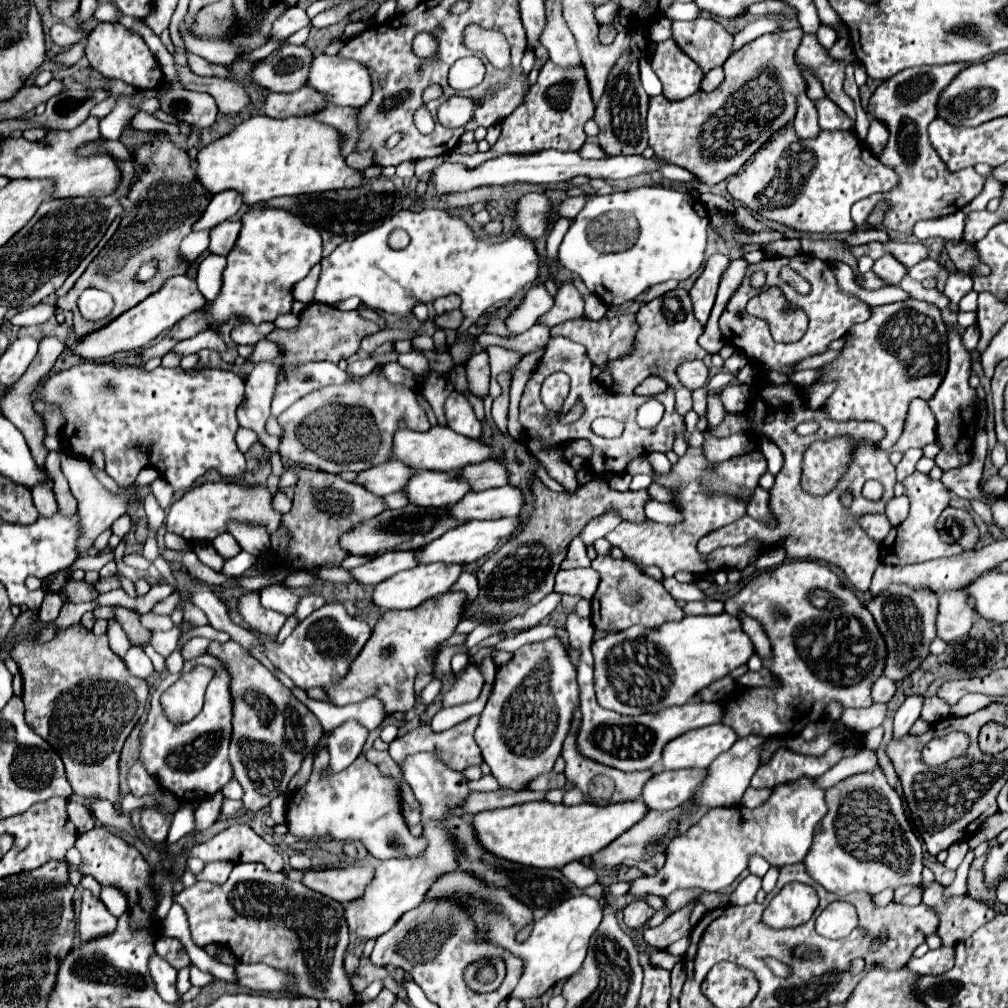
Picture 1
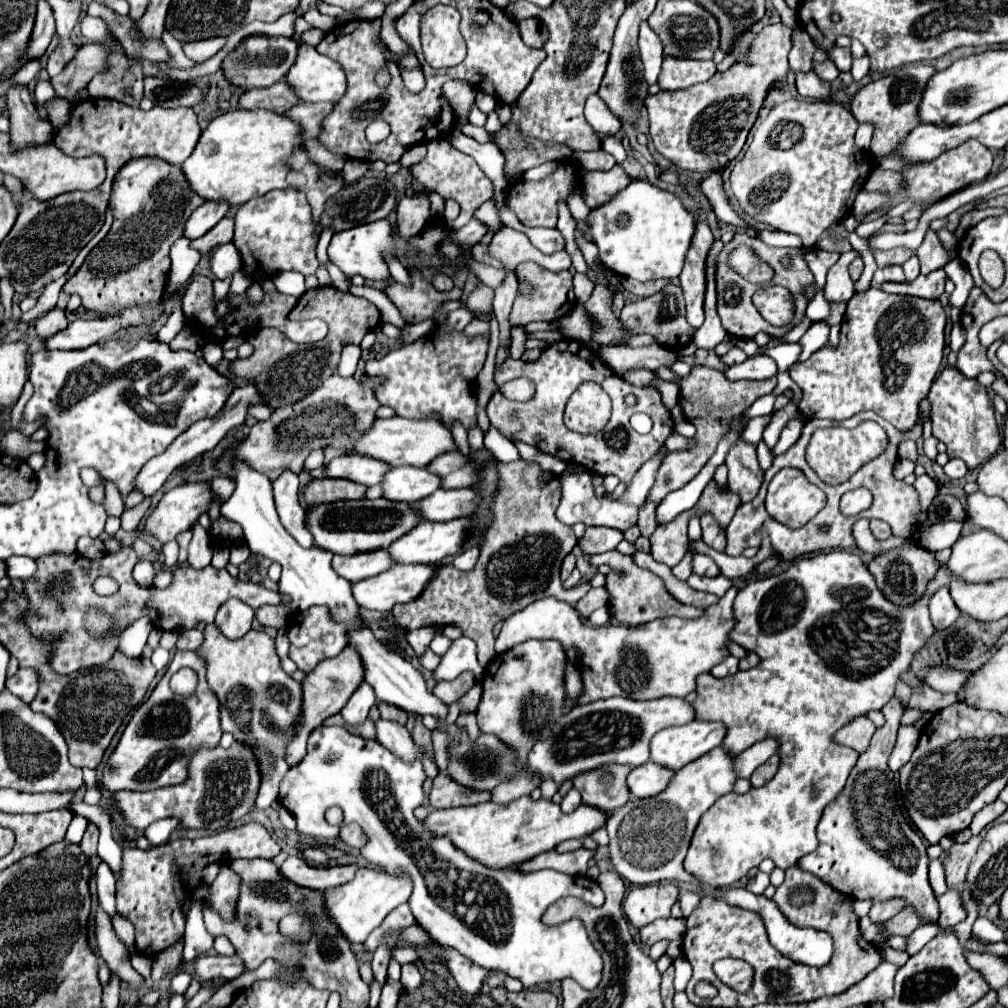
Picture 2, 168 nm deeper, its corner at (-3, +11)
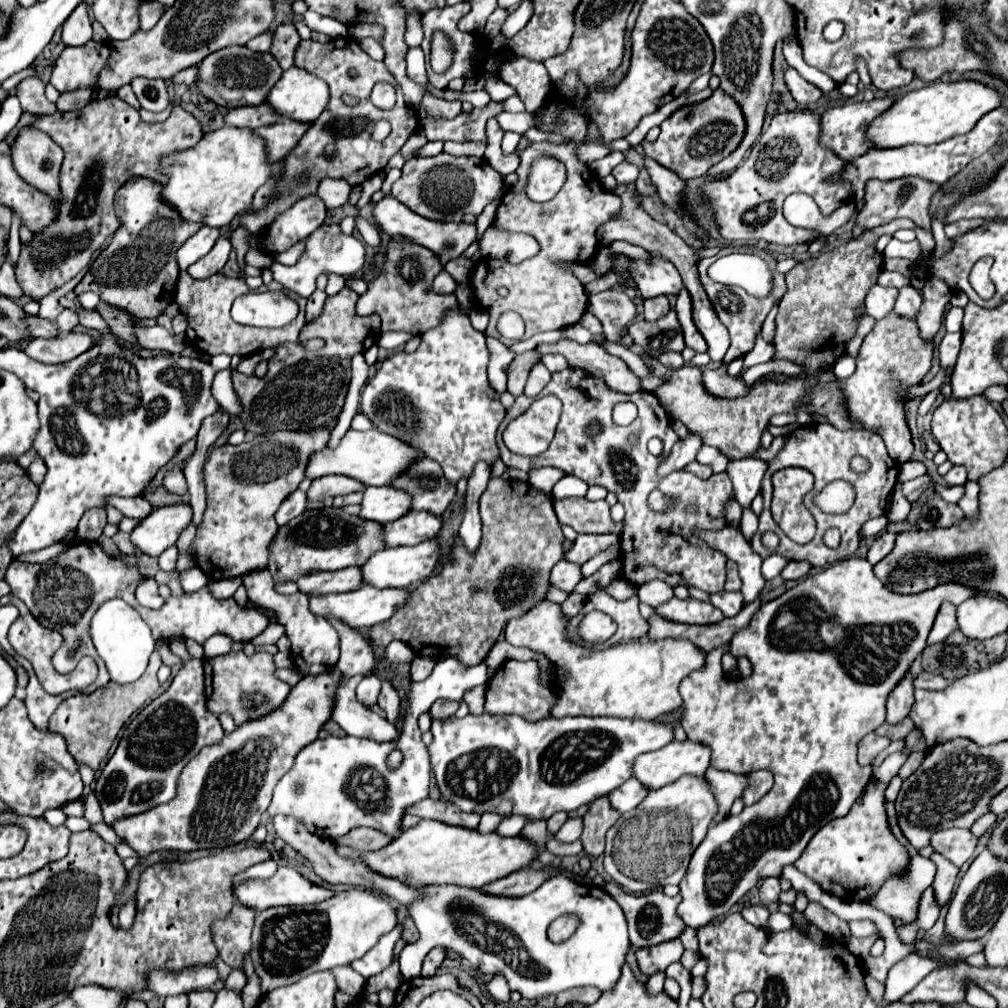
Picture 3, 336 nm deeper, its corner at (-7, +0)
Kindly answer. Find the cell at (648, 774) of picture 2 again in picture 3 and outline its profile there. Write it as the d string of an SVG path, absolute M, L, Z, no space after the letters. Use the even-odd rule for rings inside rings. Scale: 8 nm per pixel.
M629 778L625 784L621 784L609 794L609 800L613 808L617 808L619 812L629 812L637 808L645 800L647 794L649 794L649 788L645 788L645 784L641 784L635 778Z

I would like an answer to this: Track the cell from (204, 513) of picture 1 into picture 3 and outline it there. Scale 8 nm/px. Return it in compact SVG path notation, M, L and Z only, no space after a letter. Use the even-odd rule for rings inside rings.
M187 502L157 508L131 532L131 542L139 546L143 554L157 558L177 542L181 532L189 526L191 516L193 512Z

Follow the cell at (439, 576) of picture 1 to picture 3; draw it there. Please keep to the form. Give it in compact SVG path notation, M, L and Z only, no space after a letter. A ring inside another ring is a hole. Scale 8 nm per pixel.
M369 584L353 590L353 592L345 592L345 594L327 594L325 598L321 596L313 596L313 600L309 600L309 610L313 614L319 614L319 616L327 616L327 614L333 614L341 620L345 620L351 628L371 628L379 622L385 622L389 620L389 616L393 616L393 612L401 606L405 606L405 600L409 598L411 590L407 588L371 588Z

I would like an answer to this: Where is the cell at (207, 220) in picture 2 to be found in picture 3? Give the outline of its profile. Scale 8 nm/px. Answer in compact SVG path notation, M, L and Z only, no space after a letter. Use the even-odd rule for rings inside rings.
M203 226L197 234L193 234L177 252L177 264L181 270L187 270L189 264L197 262L201 256L205 256L213 244L217 242L219 238L219 228L209 228L209 226Z

